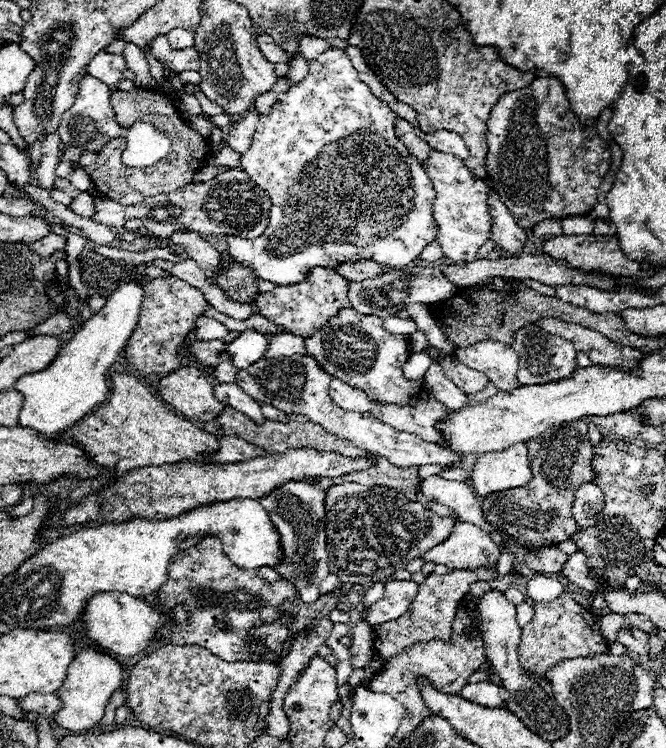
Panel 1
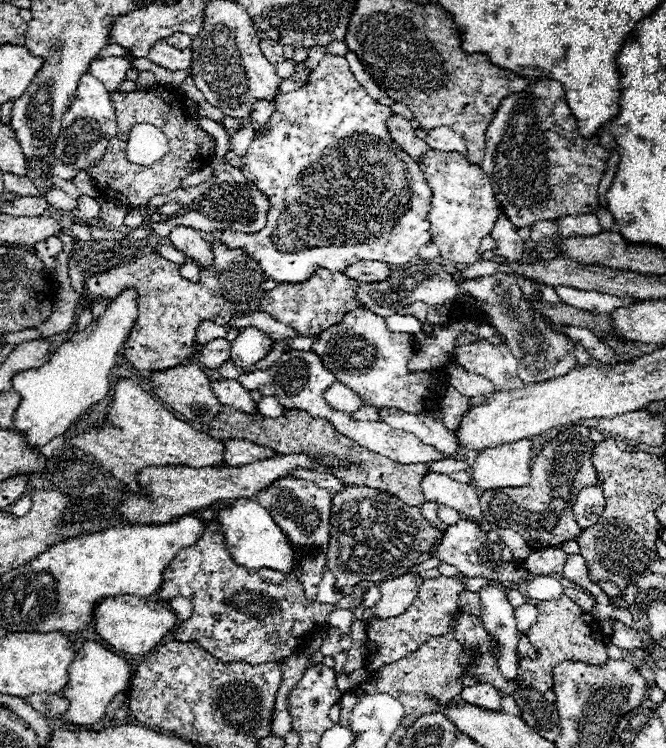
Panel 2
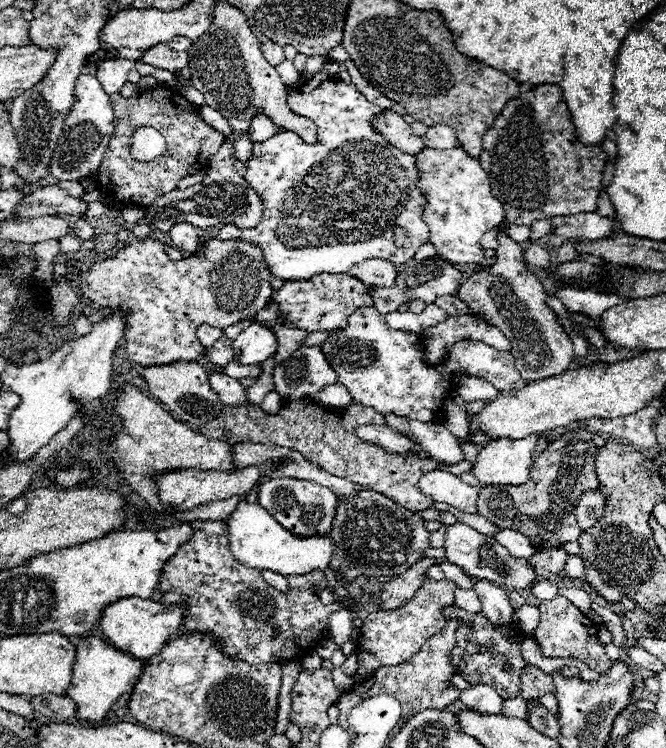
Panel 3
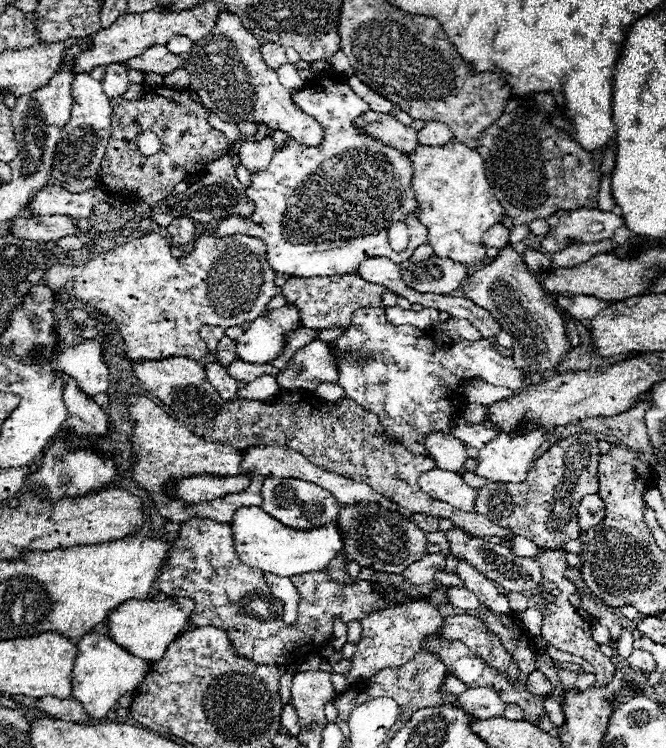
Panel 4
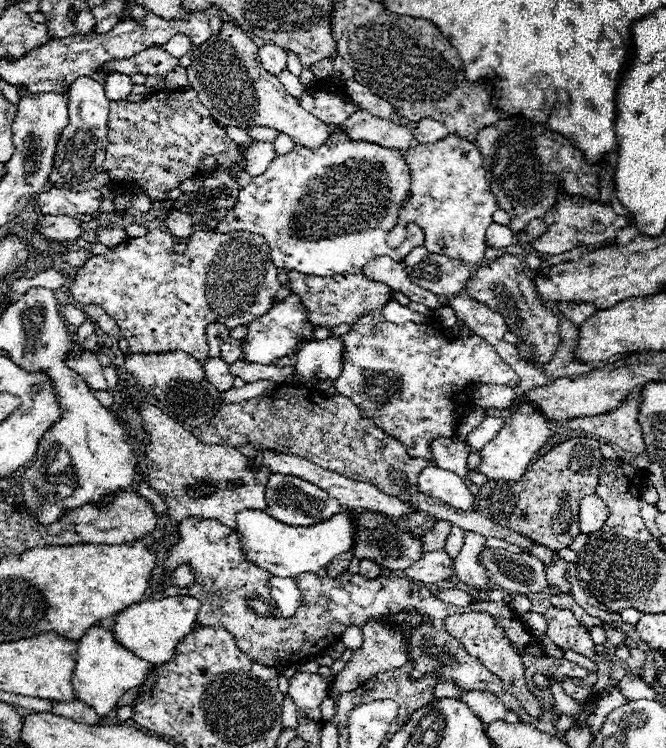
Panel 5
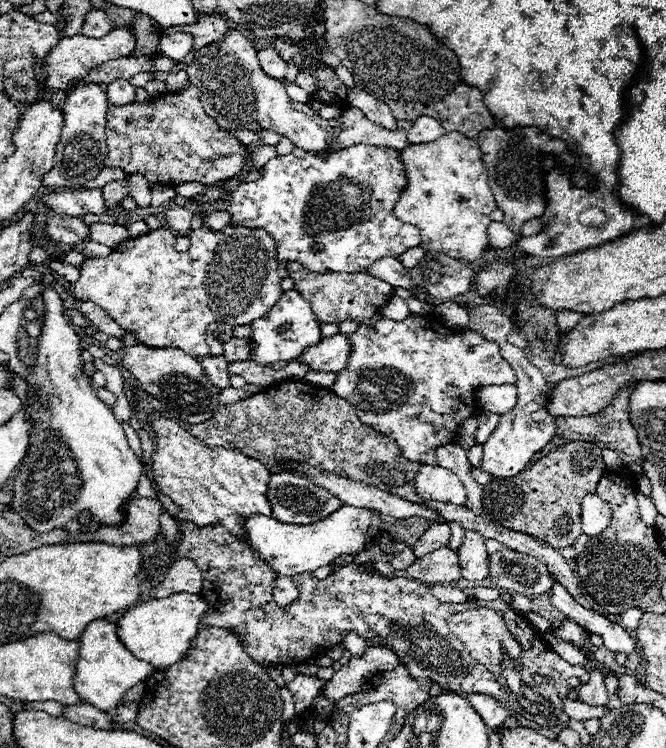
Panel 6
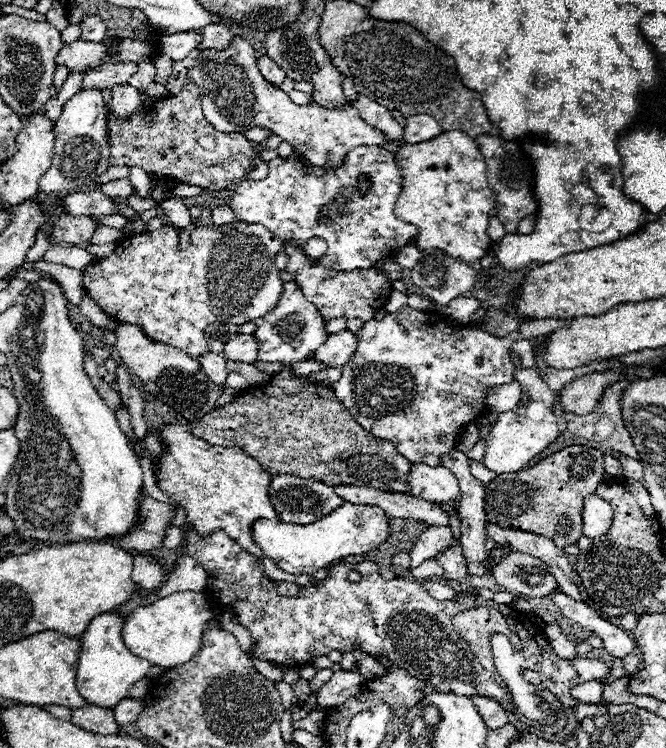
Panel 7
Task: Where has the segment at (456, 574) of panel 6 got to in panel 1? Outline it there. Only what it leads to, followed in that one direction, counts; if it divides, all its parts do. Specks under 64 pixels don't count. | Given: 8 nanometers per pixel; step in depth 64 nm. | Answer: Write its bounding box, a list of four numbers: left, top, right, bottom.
[364,580,418,626]

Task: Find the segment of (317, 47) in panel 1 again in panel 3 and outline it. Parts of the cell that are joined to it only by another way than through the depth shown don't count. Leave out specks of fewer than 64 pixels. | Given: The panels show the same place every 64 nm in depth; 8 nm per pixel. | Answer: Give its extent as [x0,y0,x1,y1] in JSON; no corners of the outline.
[302,56,324,80]

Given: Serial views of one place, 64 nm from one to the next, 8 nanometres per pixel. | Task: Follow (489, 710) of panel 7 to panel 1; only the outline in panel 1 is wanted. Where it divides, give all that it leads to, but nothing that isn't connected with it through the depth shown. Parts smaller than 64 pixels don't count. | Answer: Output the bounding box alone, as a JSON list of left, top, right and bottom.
[460,682,502,708]

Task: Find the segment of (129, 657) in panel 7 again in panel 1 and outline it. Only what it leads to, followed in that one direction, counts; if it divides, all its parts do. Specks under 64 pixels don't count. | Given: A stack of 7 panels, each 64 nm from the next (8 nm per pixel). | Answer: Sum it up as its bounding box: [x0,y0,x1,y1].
[54,648,124,732]

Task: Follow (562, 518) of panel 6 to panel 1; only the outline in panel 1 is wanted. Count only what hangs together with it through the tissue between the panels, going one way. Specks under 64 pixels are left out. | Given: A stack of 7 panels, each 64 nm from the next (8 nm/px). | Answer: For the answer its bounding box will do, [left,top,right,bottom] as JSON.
[482,422,594,550]

